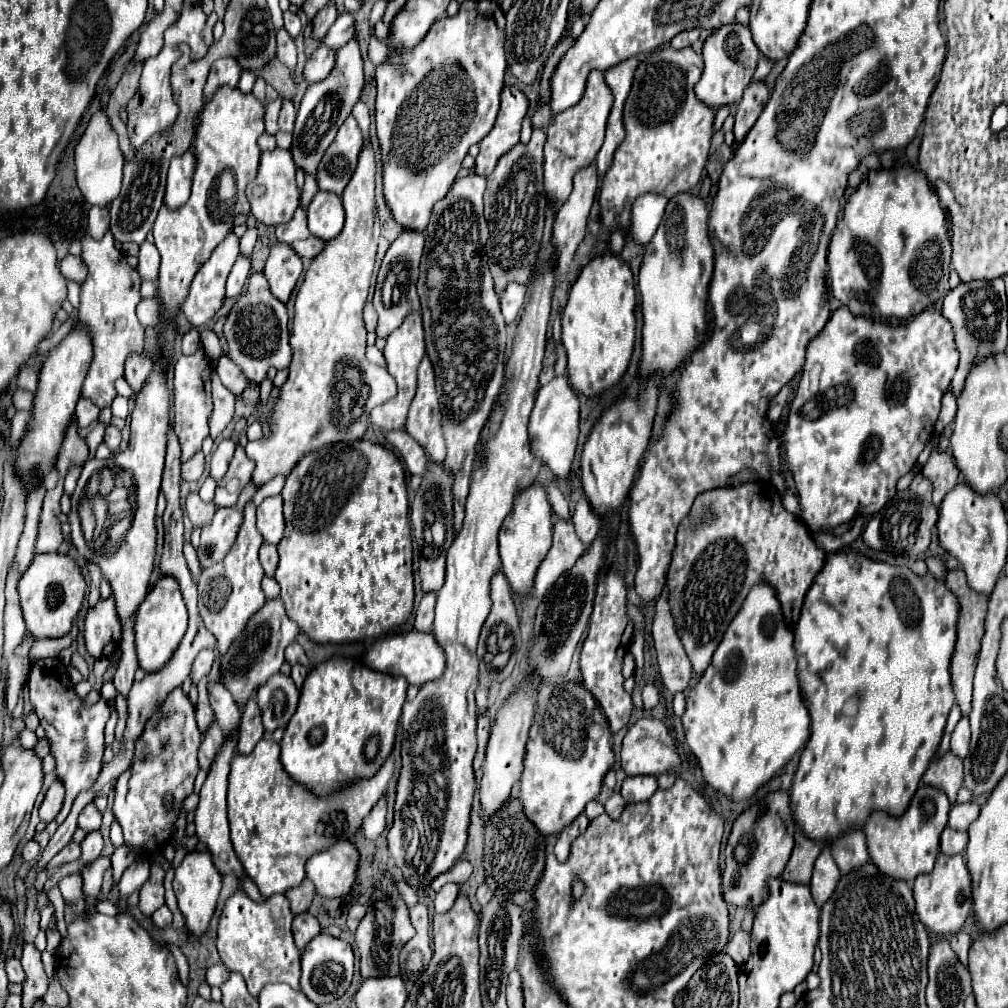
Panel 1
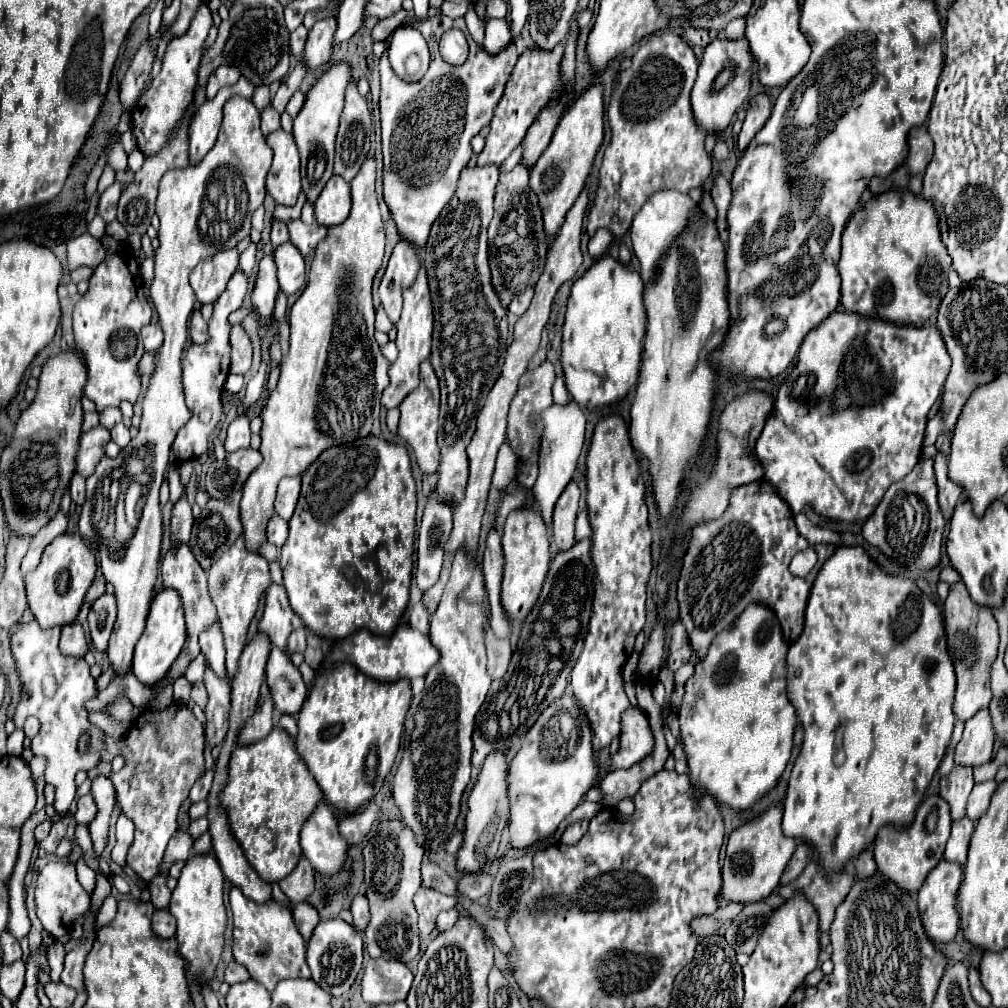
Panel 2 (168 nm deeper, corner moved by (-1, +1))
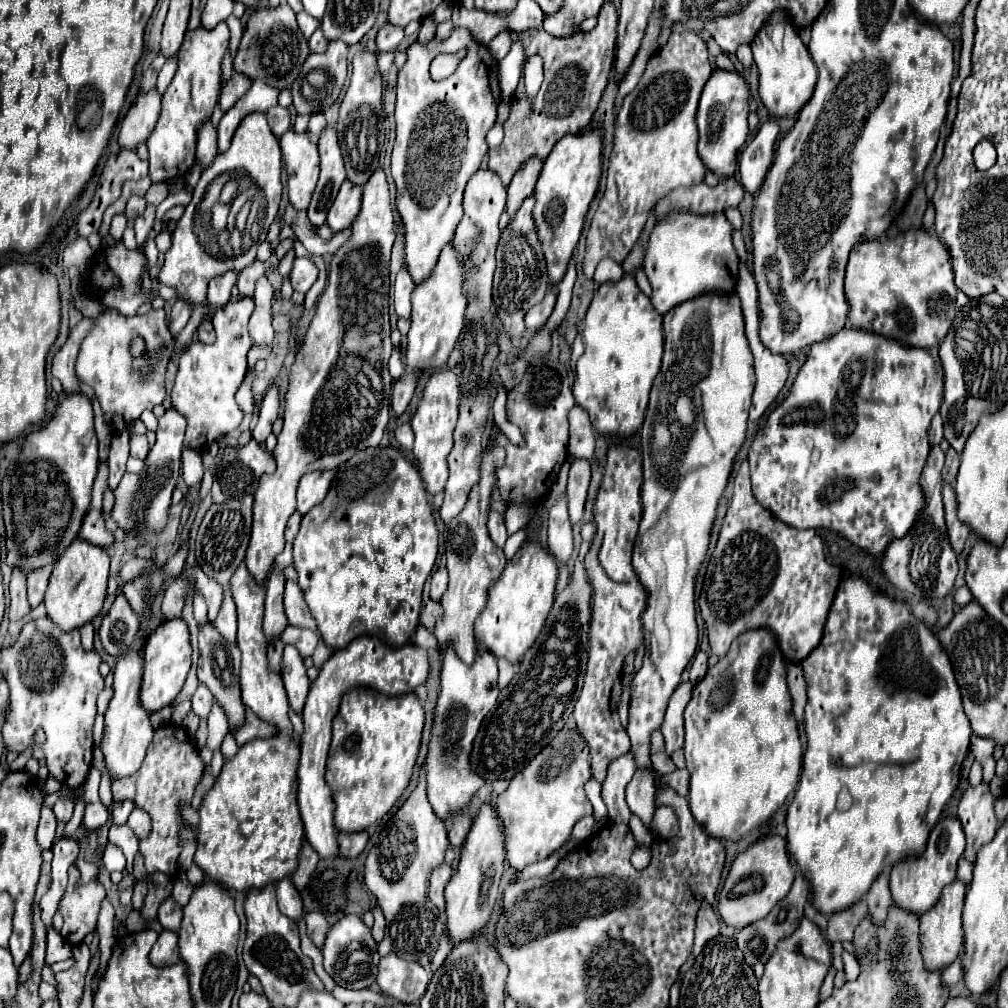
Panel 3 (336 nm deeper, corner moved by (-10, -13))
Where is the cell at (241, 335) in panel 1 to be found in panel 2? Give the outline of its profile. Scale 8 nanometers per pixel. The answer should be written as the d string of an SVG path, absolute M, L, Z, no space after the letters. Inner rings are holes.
M269 254L259 262L257 282L255 282L255 290L253 290L253 306L259 310L259 316L263 318L265 324L269 324L269 320L271 320L277 294L279 294L277 266L275 266L273 254Z

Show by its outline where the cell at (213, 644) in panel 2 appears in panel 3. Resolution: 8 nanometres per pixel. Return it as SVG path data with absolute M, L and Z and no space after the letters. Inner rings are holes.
M226 592L226 598L224 598L224 604L222 604L222 610L218 614L218 618L214 620L220 636L226 640L226 642L236 642L236 606L230 598L230 594Z

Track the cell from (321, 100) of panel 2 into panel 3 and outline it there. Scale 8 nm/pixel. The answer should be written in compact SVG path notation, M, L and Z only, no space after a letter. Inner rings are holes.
M326 126L318 138L320 152L320 178L308 208L308 218L314 226L326 222L326 214L338 194L340 184L346 180L346 168L342 162L342 152L338 146L338 136L334 126Z

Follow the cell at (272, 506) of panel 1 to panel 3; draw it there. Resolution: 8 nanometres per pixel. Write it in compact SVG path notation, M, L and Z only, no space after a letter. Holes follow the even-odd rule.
M328 470L328 472L306 474L300 480L300 484L298 484L298 504L296 504L298 514L304 516L310 508L314 508L326 496L332 476L334 476L334 470Z

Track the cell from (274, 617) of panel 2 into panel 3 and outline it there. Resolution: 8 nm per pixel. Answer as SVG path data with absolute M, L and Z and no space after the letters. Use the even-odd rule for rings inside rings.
M286 582L286 590L284 590L284 612L288 618L290 626L304 626L308 630L316 630L317 624L314 618L310 616L310 610L304 604L302 598L302 590L296 582Z

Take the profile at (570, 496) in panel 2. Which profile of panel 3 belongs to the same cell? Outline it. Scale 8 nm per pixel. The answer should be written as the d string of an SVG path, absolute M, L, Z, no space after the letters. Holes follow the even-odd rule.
M578 460L570 466L570 476L568 476L568 514L570 522L578 524L584 516L584 504L586 504L586 494L590 486L590 464L588 460Z

